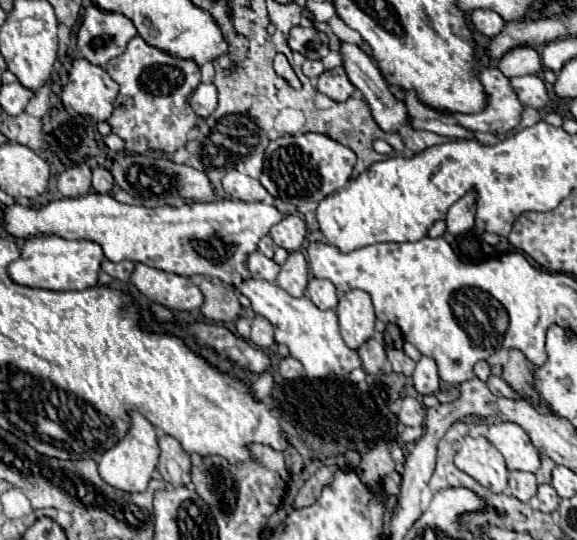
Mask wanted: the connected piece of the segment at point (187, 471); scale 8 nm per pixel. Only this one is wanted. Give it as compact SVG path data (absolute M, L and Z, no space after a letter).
M169 435L159 437L161 457L159 457L159 473L173 487L187 485L191 481L191 457L183 451L177 439Z

